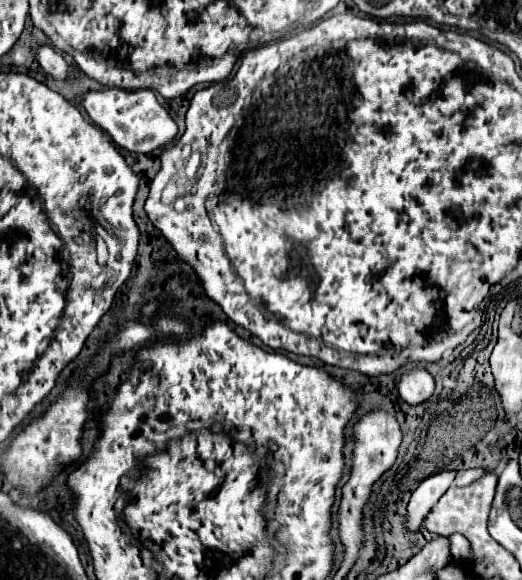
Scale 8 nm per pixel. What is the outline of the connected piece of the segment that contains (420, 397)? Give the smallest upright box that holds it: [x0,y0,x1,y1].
[399,368,435,404]

